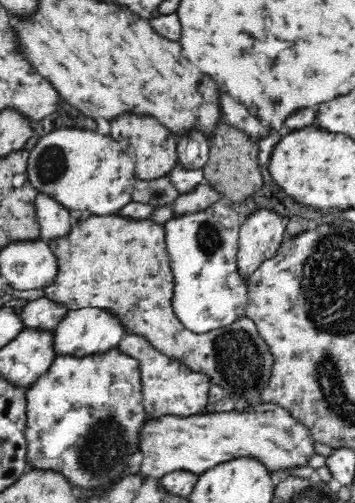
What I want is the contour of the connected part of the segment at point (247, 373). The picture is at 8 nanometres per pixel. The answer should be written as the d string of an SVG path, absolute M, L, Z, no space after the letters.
M88 217L74 225L68 237L55 239L49 243L53 252L58 255L60 273L58 281L46 289L44 297L59 303L66 309L84 309L84 307L102 307L108 313L116 315L120 323L136 335L142 335L146 341L162 353L176 358L179 363L190 370L208 377L208 382L222 385L230 397L250 399L250 409L264 405L263 393L268 391L271 371L274 371L275 355L270 346L259 334L256 322L249 315L238 315L232 325L210 329L202 333L190 331L176 315L173 306L175 294L175 277L172 273L172 262L168 253L165 228L151 219L128 221L122 217Z

